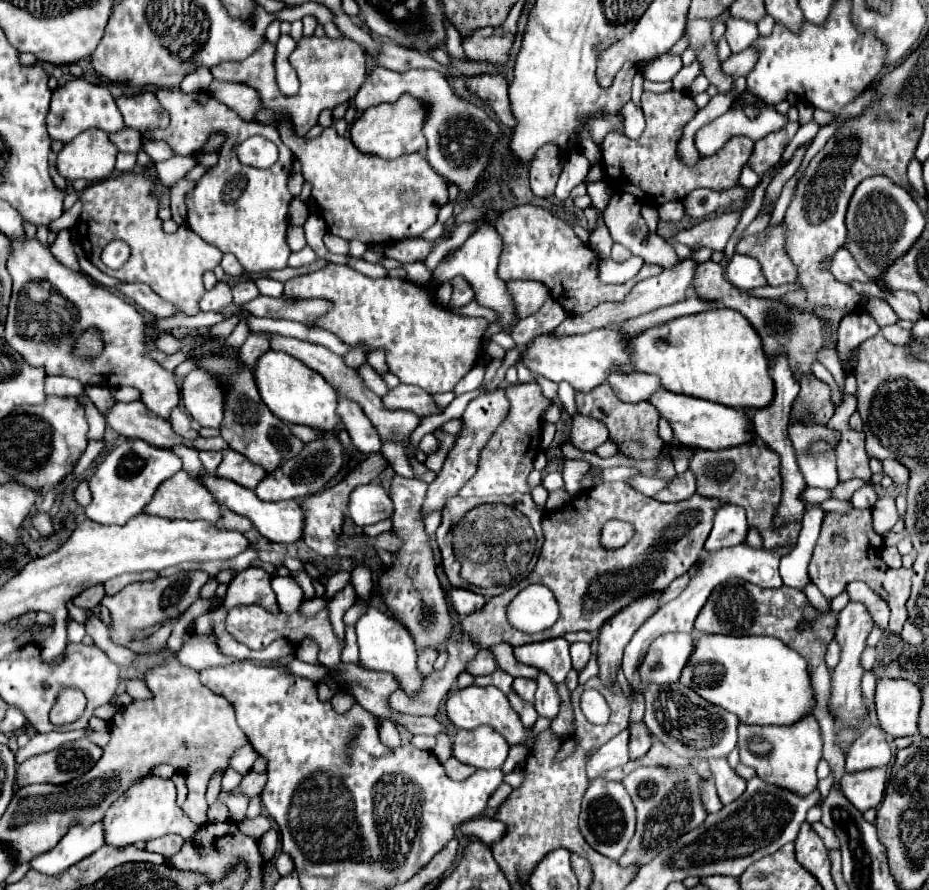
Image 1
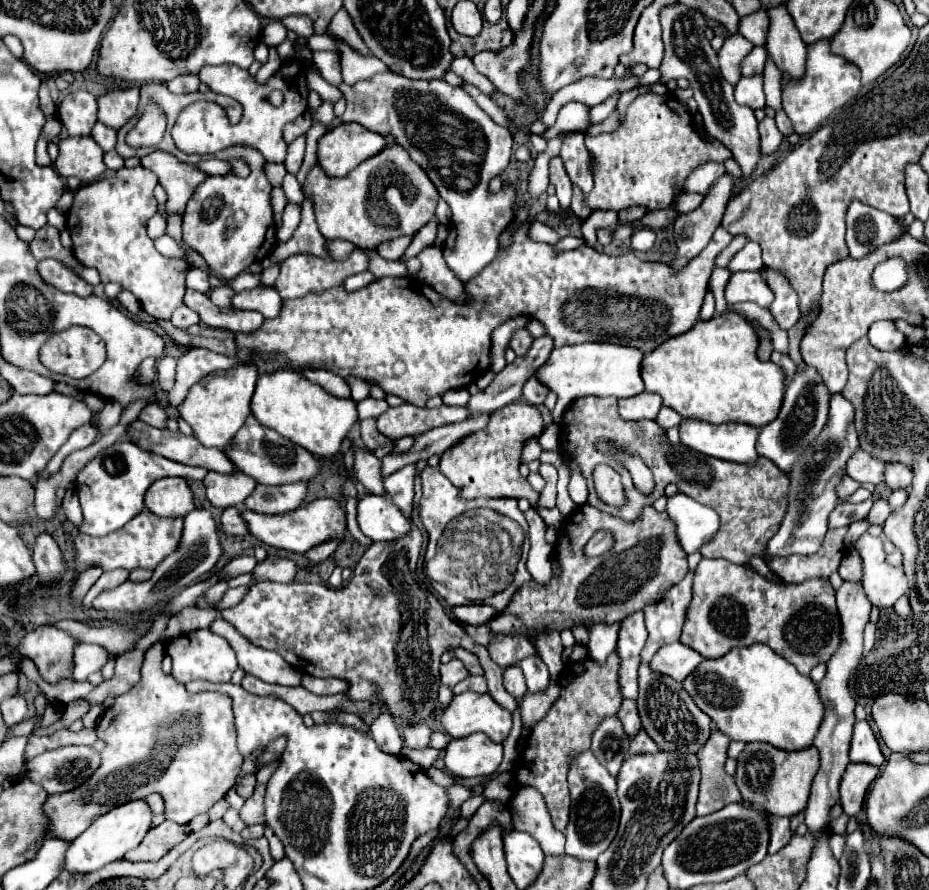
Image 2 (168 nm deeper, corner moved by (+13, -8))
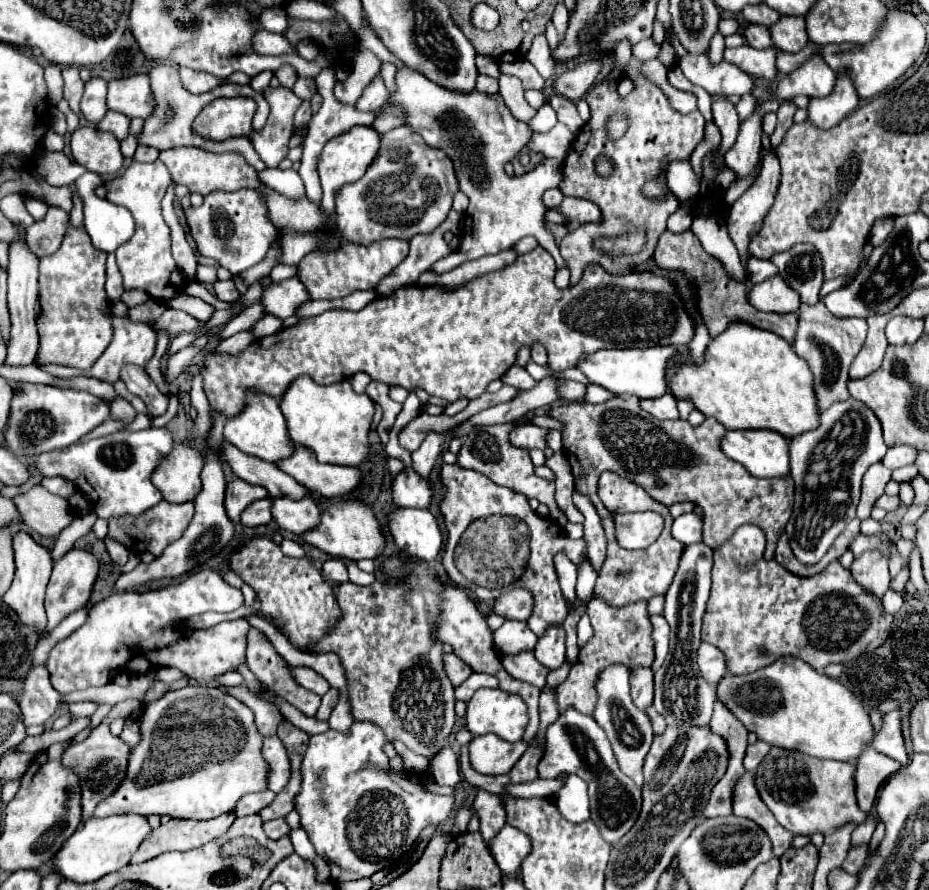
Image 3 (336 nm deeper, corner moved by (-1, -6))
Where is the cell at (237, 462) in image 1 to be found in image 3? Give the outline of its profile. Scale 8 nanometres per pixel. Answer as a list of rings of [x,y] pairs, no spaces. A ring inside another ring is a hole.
[[[234,479],[226,485],[226,513],[234,523],[240,521],[240,513],[254,501],[268,497],[268,491],[258,485],[250,485],[242,479]]]

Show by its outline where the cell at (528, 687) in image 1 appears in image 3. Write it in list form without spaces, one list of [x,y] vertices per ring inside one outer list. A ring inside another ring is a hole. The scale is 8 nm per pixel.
[[[522,651],[522,655],[506,655],[506,657],[502,657],[502,665],[518,681],[530,683],[540,689],[546,683],[548,671],[534,659],[532,651]]]

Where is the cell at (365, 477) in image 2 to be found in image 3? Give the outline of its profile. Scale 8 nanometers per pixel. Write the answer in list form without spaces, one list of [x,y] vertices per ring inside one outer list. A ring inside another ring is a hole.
[[[404,467],[390,485],[392,499],[398,507],[418,507],[426,509],[432,499],[432,491],[426,479],[418,477],[412,467]]]

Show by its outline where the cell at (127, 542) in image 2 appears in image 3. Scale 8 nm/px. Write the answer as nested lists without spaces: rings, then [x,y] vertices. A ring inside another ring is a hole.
[[[160,501],[150,511],[146,511],[146,515],[140,515],[138,519],[110,519],[108,521],[108,527],[110,527],[108,537],[116,539],[132,553],[138,553],[138,549],[140,549],[140,551],[150,551],[152,555],[158,557],[172,541],[182,537],[184,529],[190,525],[192,517],[194,517],[194,503],[174,505],[168,501]]]

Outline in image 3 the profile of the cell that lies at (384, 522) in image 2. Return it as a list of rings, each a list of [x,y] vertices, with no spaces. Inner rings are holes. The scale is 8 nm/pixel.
[[[398,507],[388,513],[388,529],[400,551],[432,563],[442,545],[436,517],[428,509]]]

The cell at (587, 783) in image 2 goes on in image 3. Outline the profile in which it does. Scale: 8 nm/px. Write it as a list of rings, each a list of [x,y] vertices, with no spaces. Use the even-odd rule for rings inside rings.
[[[566,711],[548,727],[546,733],[546,753],[538,763],[538,773],[544,779],[556,779],[560,773],[574,773],[588,783],[590,813],[592,821],[598,827],[600,835],[610,843],[618,843],[630,827],[636,823],[642,797],[640,787],[620,771],[618,761],[614,759],[612,747],[602,731],[602,727],[588,715],[578,711]]]

